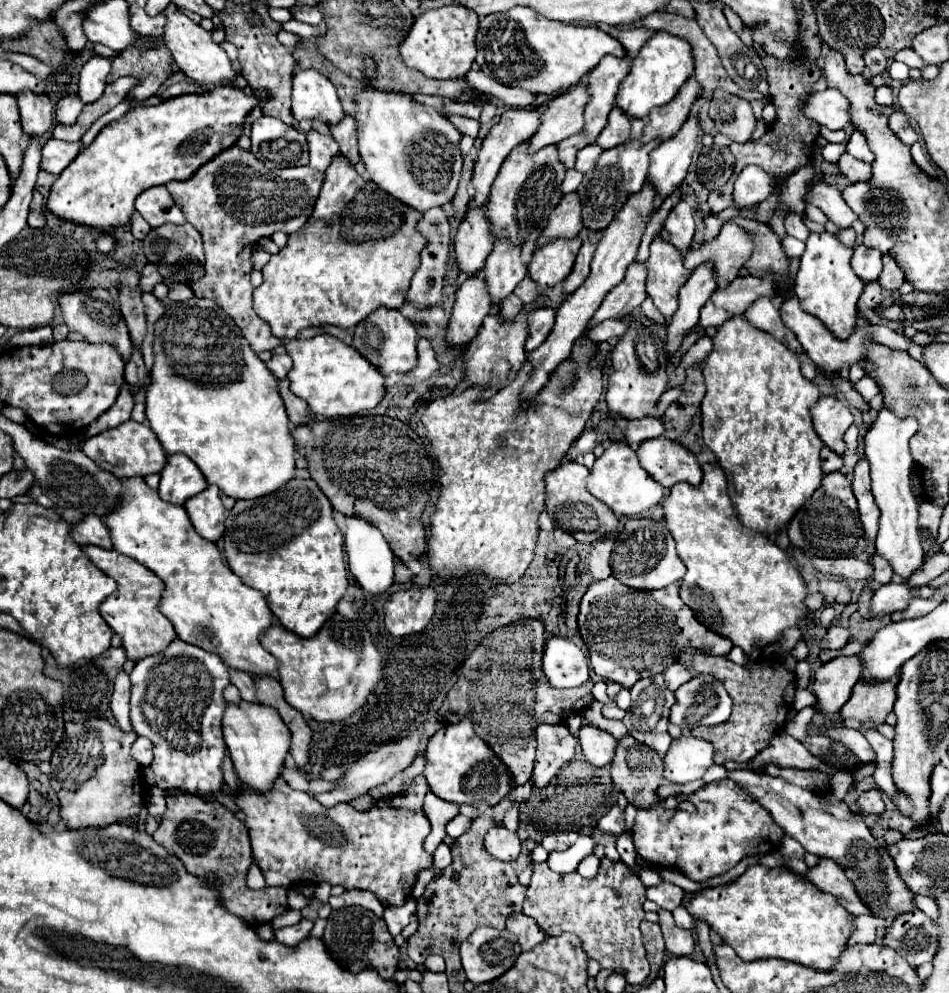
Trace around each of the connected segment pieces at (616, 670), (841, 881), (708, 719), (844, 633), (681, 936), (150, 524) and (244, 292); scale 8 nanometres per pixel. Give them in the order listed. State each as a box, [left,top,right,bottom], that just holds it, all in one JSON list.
[[578,577,732,689],[806,859,872,915],[670,675,732,727],[820,625,850,651],[660,915,694,957],[104,477,278,675],[166,145,322,353]]

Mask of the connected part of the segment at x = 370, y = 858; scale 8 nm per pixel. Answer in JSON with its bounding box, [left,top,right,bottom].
[234,775,442,907]

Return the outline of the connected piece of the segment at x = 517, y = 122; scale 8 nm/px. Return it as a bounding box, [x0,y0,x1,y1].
[472,105,546,207]

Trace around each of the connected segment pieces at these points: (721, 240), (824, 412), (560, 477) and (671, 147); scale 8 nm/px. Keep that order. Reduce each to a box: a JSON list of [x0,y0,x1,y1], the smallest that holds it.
[[684,221,752,289],[812,395,854,455],[546,461,618,543],[646,115,698,209]]

